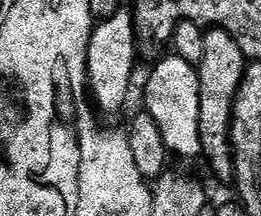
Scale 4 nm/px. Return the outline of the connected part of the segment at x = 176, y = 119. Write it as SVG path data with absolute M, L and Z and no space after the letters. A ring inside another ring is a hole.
M162 56L153 63L154 71L146 82L145 109L155 118L163 133L164 144L171 155L182 158L198 158L200 144L200 80L198 71L188 60L177 56Z

